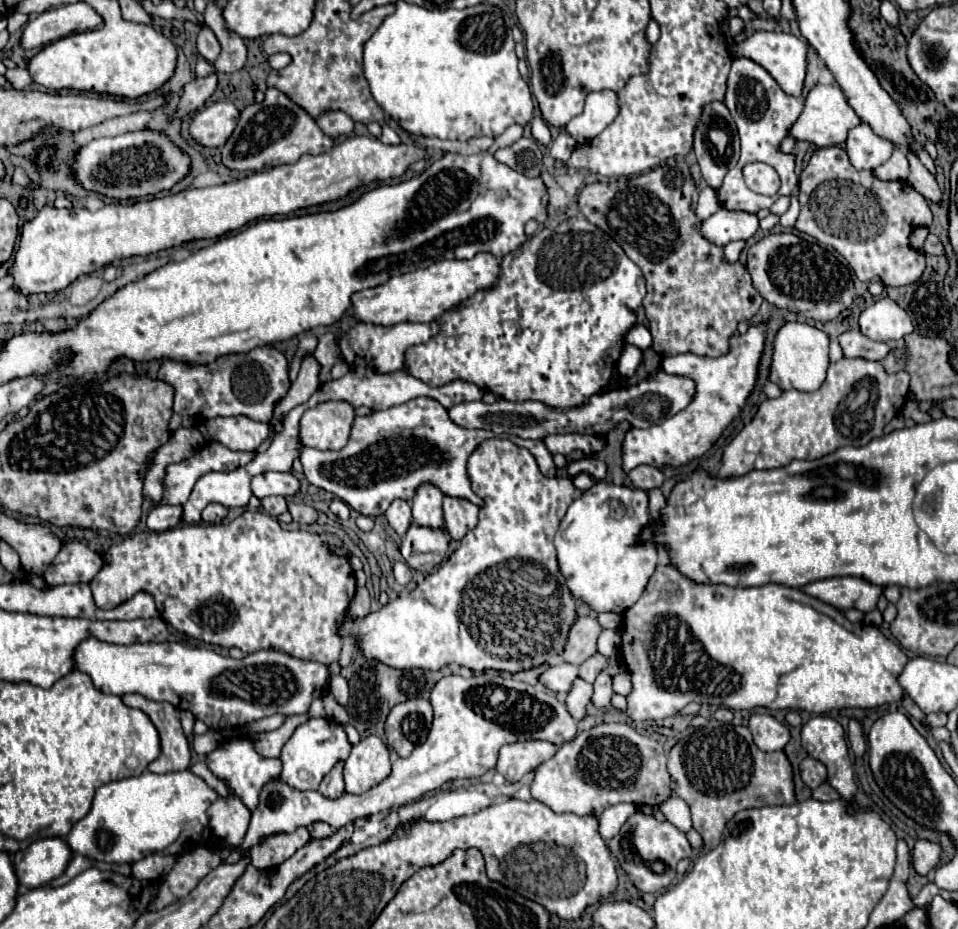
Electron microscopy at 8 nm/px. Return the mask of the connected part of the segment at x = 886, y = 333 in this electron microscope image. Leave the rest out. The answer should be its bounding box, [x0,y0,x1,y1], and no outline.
[860,297,914,341]

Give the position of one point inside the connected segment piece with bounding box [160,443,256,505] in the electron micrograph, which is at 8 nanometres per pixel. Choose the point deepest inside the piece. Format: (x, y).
(180, 477)

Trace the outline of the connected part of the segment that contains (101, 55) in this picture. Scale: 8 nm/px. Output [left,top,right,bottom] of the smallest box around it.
[28,21,176,97]

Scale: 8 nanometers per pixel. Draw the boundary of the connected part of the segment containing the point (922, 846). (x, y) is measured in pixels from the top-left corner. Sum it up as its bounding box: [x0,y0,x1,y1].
[912,841,940,877]

